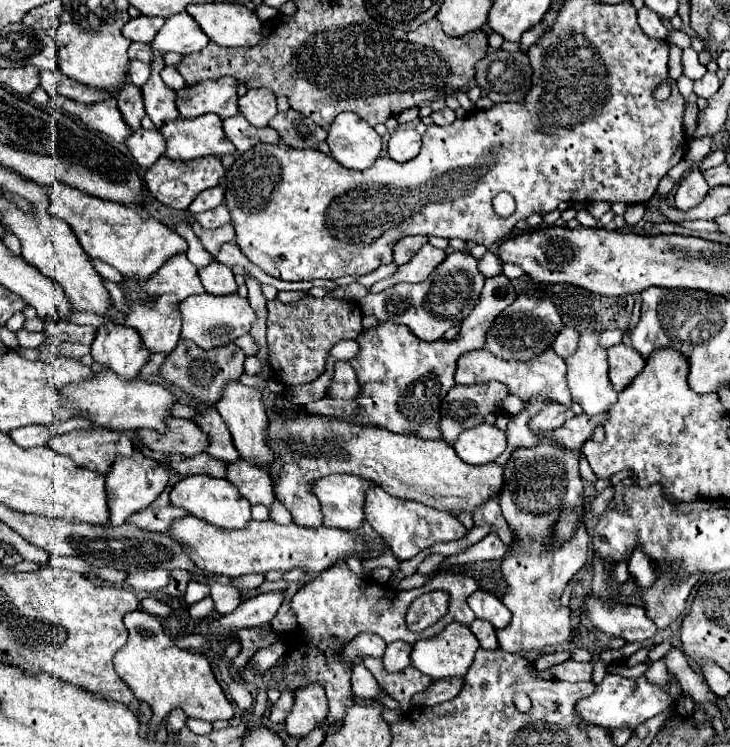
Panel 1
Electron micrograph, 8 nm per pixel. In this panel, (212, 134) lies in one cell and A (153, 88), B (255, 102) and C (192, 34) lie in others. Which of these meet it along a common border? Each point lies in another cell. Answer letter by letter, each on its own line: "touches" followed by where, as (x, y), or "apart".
A: touches (169, 121)
B: apart
C: apart

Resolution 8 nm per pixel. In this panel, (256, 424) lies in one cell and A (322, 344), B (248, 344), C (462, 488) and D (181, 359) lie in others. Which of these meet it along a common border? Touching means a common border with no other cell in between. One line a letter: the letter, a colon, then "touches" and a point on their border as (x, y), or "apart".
A: apart
B: apart
C: touches (267, 437)
D: touches (224, 389)

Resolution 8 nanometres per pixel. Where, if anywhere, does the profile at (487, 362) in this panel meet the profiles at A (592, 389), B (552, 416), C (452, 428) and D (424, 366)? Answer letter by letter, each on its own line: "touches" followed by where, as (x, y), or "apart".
A: touches (567, 380)
B: touches (560, 403)
C: touches (487, 381)
D: touches (458, 358)

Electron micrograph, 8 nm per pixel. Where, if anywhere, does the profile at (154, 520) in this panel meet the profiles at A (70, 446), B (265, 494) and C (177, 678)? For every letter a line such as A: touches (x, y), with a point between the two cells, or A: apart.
A: apart
B: apart
C: apart

